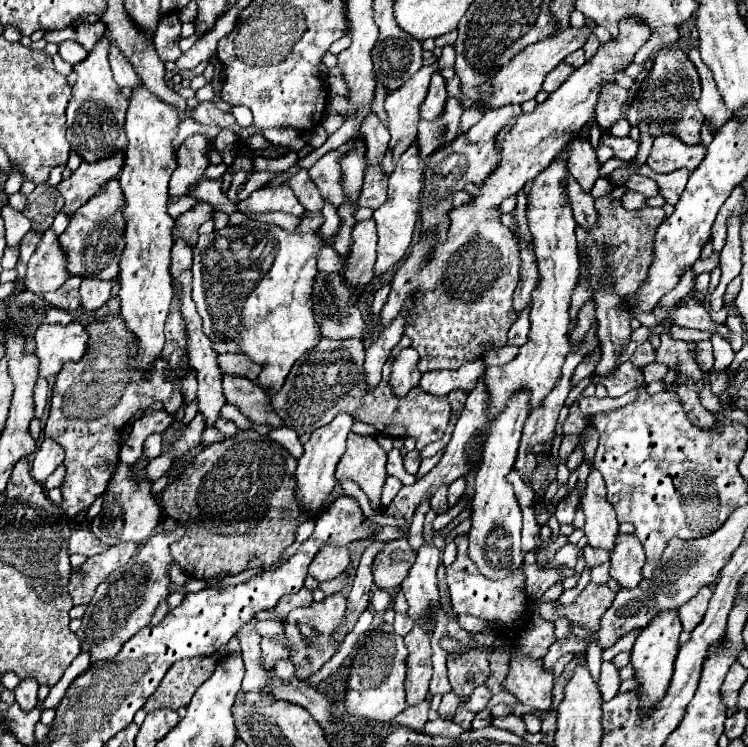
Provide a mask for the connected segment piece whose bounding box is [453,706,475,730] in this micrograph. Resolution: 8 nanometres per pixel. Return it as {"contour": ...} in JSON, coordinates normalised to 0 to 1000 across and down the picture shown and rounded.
{"contour":[[[614,945],[611,953],[608,953],[608,961],[606,961],[606,964],[608,964],[611,969],[616,969],[616,972],[624,977],[624,975],[630,975],[632,961],[635,961],[635,953],[627,953],[627,950],[622,950],[622,948]]]}

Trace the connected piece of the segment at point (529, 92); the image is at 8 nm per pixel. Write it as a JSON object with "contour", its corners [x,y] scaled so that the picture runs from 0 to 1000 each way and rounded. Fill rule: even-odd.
{"contour":[[[755,37],[753,43],[747,43],[745,48],[737,48],[737,51],[729,51],[723,56],[715,56],[715,59],[707,59],[702,67],[691,70],[678,86],[672,86],[664,99],[656,104],[656,120],[654,120],[654,129],[646,126],[643,134],[646,134],[646,150],[651,147],[662,147],[662,145],[670,145],[675,139],[697,139],[702,134],[710,134],[718,129],[718,123],[723,120],[723,112],[729,107],[729,102],[747,86],[755,80],[758,72],[774,67],[785,48],[790,46],[790,37],[779,37],[779,40],[771,40],[771,37]]]}

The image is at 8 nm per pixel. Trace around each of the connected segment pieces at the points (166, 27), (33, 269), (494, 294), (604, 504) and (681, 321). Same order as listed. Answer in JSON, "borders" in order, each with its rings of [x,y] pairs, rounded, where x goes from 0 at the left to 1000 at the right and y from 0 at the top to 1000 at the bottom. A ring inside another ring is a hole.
{"borders":[[[[226,16],[215,24],[210,46],[205,51],[207,67],[218,83],[237,80],[242,75],[239,67],[239,51],[242,51],[242,29],[234,16]]],[[[66,305],[55,316],[52,329],[36,353],[33,386],[47,394],[68,391],[82,386],[92,369],[95,367],[90,364],[90,340],[79,327],[76,313]]],[[[844,24],[830,27],[825,54],[817,54],[809,62],[803,62],[798,75],[790,83],[771,91],[742,123],[734,126],[734,131],[729,137],[718,139],[718,145],[710,153],[697,150],[686,169],[672,171],[662,187],[662,198],[670,206],[667,222],[648,238],[646,246],[640,246],[640,260],[630,262],[627,273],[600,281],[598,289],[600,289],[603,300],[598,308],[598,319],[590,321],[584,316],[584,311],[566,313],[560,319],[560,324],[549,332],[549,340],[541,345],[541,351],[531,359],[525,380],[523,380],[523,394],[509,415],[509,436],[517,439],[525,431],[525,426],[533,423],[539,410],[544,404],[552,404],[547,423],[541,426],[544,434],[541,434],[539,447],[549,452],[549,463],[557,466],[557,471],[563,477],[560,487],[557,487],[557,495],[563,501],[576,498],[576,495],[611,495],[622,485],[640,482],[640,479],[646,479],[648,471],[672,466],[678,461],[678,444],[680,444],[683,434],[691,428],[691,418],[686,412],[686,391],[694,380],[697,343],[694,343],[694,332],[691,332],[686,311],[680,305],[670,303],[667,273],[678,262],[691,260],[705,241],[710,241],[721,230],[726,230],[739,217],[739,212],[755,198],[755,193],[763,187],[763,182],[771,179],[787,163],[787,158],[793,153],[793,139],[798,137],[798,123],[803,118],[801,115],[803,107],[822,107],[822,96],[833,94],[846,80],[849,70],[868,48],[870,48],[870,37],[852,32]]],[[[790,627],[785,637],[782,661],[777,667],[777,683],[782,688],[782,718],[787,723],[787,731],[817,736],[825,718],[825,693],[822,683],[811,669],[809,659],[809,643],[801,629]]],[[[924,399],[921,404],[910,407],[910,412],[897,412],[894,420],[905,436],[913,439],[932,439],[932,442],[943,442],[951,447],[961,447],[964,452],[969,452],[972,458],[977,455],[977,442],[972,439],[972,434],[959,434],[951,428],[951,420],[943,410],[937,410],[929,399]]]]}

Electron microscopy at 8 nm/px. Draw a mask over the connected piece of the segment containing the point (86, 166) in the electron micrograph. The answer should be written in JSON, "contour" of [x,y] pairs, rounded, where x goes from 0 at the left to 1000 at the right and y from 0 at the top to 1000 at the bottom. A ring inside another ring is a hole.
{"contour":[[[148,209],[146,214],[132,214],[132,217],[124,217],[124,220],[111,217],[92,238],[87,238],[87,241],[82,241],[82,244],[76,246],[76,257],[87,265],[87,273],[84,273],[82,284],[87,284],[90,289],[98,289],[130,254],[135,254],[135,249],[138,249],[143,241],[148,241],[151,236],[159,233],[162,222],[164,222],[164,209]]]}

